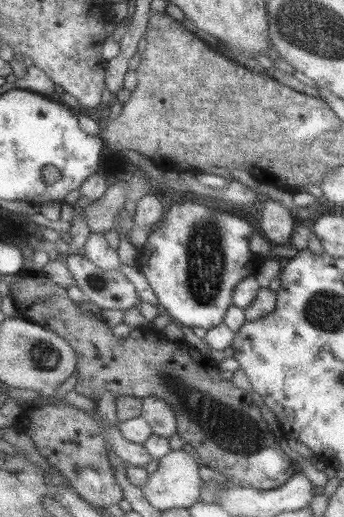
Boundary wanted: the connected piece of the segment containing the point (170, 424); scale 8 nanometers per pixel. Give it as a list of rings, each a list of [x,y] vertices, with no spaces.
[[[157,397],[142,399],[140,417],[150,426],[151,433],[169,437],[176,433],[176,420],[170,407]]]

